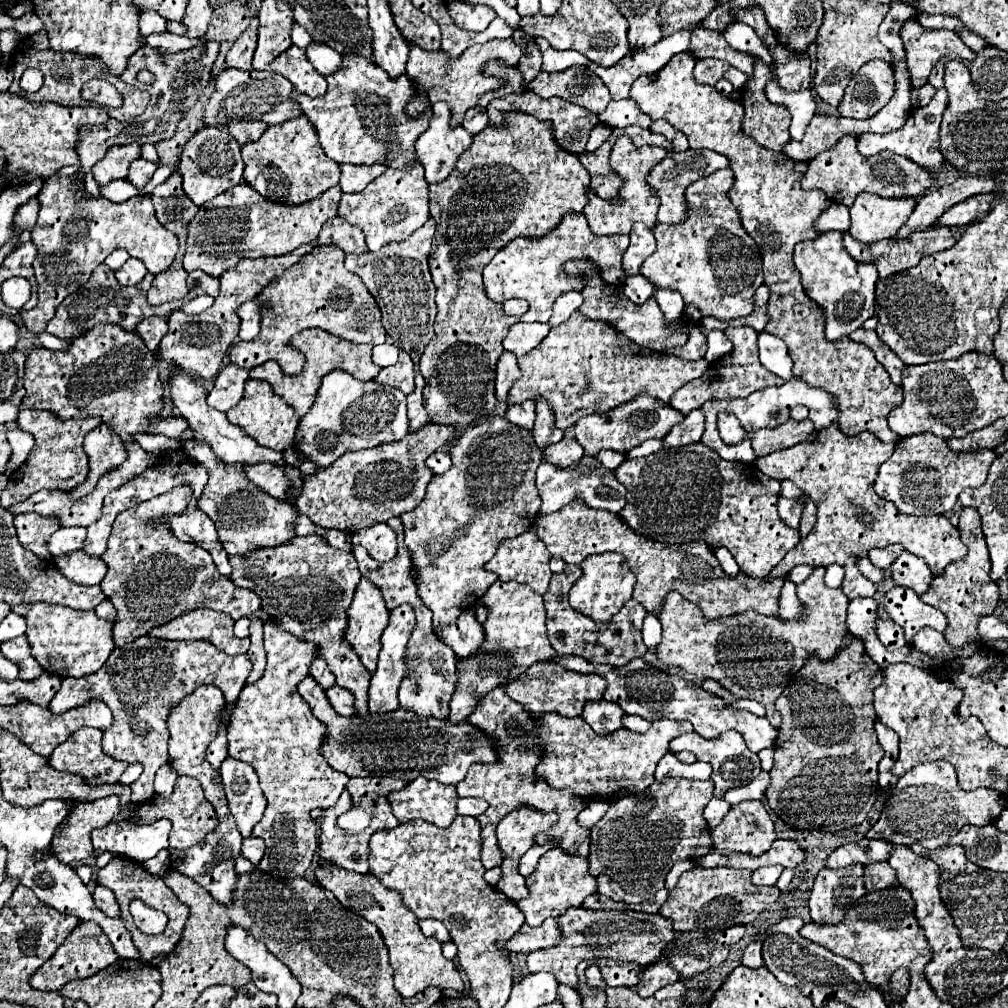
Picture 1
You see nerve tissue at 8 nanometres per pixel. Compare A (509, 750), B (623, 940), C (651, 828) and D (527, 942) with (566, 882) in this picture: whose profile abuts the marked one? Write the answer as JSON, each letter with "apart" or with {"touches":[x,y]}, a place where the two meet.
{"A":{"touches":[570,852]},"B":{"touches":[567,909]},"C":{"touches":[592,874]},"D":{"touches":[541,923]}}

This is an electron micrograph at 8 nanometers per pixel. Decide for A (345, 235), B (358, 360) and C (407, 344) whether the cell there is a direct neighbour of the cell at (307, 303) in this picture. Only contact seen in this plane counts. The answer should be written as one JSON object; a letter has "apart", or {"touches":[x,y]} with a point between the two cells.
{"A":{"touches":[333,245]},"B":{"touches":[303,353]},"C":{"touches":[367,290]}}

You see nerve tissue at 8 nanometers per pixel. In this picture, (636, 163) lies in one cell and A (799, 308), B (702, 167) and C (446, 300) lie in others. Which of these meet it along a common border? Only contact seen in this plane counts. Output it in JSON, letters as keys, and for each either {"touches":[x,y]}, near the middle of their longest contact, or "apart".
{"A":{"touches":[674,128]},"B":{"touches":[653,188]},"C":{"touches":[587,198]}}

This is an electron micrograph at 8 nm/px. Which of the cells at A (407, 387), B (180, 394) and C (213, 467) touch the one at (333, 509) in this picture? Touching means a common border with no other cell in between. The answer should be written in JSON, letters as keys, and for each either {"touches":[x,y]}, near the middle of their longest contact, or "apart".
{"A":"apart","B":{"touches":[300,490]},"C":{"touches":[295,507]}}

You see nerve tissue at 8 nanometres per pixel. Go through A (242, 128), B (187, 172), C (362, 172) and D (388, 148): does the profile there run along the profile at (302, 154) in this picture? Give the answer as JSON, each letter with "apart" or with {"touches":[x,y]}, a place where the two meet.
{"A":{"touches":[257,139]},"B":{"touches":[242,161]},"C":{"touches":[340,173]},"D":{"touches":[318,140]}}

